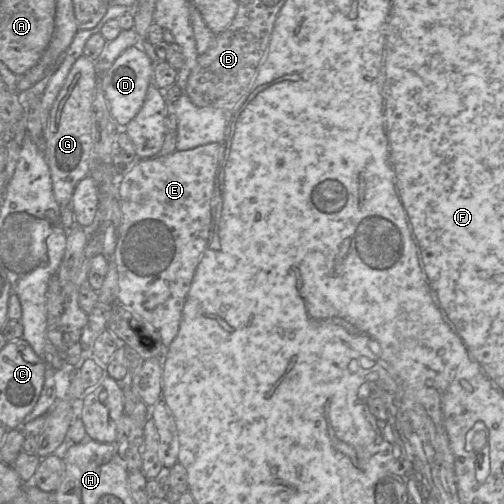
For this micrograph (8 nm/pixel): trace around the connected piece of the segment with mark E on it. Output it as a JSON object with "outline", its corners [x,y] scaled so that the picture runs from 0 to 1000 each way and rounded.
{"outline":[[[423,282],[391,290],[387,294],[353,300],[333,308],[312,308],[304,313],[274,315],[254,341],[242,347],[234,371],[234,395],[238,399],[242,440],[238,466],[232,476],[230,494],[218,516],[230,528],[234,544],[234,587],[232,597],[254,613],[264,625],[274,625],[280,633],[298,641],[317,663],[319,677],[327,688],[349,673],[357,655],[363,629],[365,607],[381,565],[387,540],[397,514],[409,494],[419,458],[421,405],[427,379],[427,367],[438,327],[440,286]]]}

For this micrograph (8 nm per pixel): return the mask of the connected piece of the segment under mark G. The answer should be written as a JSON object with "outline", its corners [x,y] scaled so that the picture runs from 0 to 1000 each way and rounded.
{"outline":[[[163,109],[141,133],[97,218],[89,315],[101,343],[107,389],[119,407],[139,407],[151,367],[181,337],[188,183],[188,125]]]}

